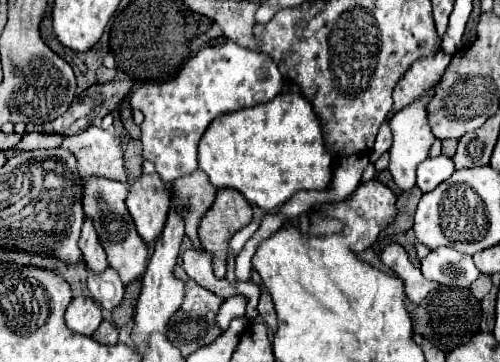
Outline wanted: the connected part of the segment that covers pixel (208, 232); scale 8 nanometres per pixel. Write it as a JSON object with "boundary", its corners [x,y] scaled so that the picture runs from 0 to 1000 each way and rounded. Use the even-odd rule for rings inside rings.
{"boundary":[[[436,525],[428,575],[404,602],[396,635],[400,674],[408,691],[428,702],[432,768],[452,768],[452,713],[460,702],[460,657],[488,624],[500,619],[500,564],[476,525]]]}

